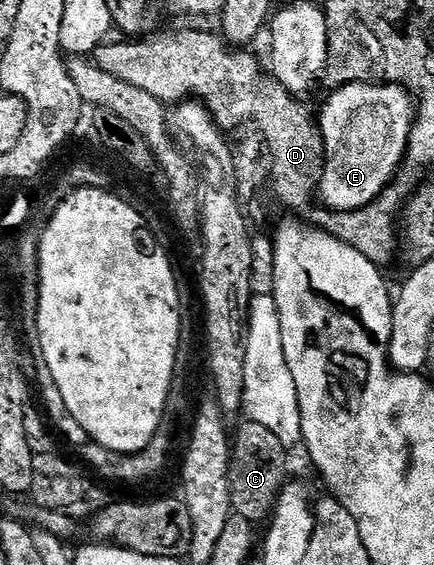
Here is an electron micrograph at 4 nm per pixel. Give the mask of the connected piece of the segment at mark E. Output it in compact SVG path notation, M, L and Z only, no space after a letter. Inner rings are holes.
M372 81L365 83L347 84L337 90L334 90L329 96L330 99L326 101L321 107L321 117L319 116L319 135L325 142L325 172L322 175L322 181L319 188L319 199L321 199L326 208L331 211L362 211L368 203L373 203L380 195L383 194L384 189L406 162L406 151L408 149L408 137L412 133L412 127L415 116L415 99L405 92L404 86L398 85L392 81Z

